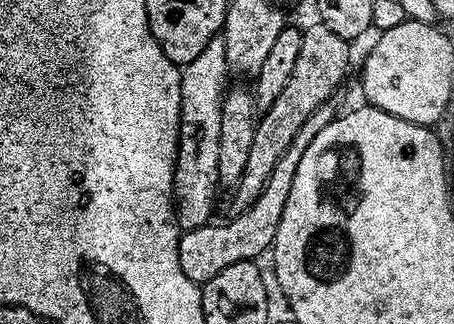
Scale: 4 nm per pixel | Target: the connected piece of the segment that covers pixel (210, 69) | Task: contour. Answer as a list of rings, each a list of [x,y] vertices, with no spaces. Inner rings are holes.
[[[215,36],[193,58],[193,62],[182,65],[181,114],[179,115],[179,149],[175,159],[175,219],[180,229],[200,228],[212,223],[215,188],[220,187],[217,174],[217,145],[221,138],[221,106],[223,93],[229,87],[229,69],[225,58],[225,38]]]

